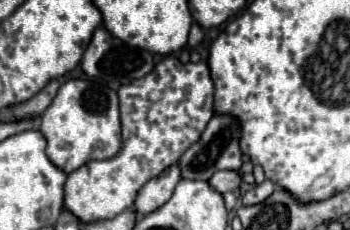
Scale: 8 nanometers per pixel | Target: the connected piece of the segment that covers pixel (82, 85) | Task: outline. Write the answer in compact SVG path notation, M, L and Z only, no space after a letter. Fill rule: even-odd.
M67 80L61 84L51 106L41 114L39 130L47 140L49 160L65 174L71 174L91 160L109 160L123 146L117 92L91 80Z

